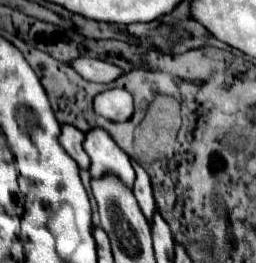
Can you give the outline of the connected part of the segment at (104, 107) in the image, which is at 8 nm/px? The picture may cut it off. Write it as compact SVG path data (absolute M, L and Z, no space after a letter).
M109 89L95 97L95 113L109 121L129 121L133 115L133 97L125 89Z

